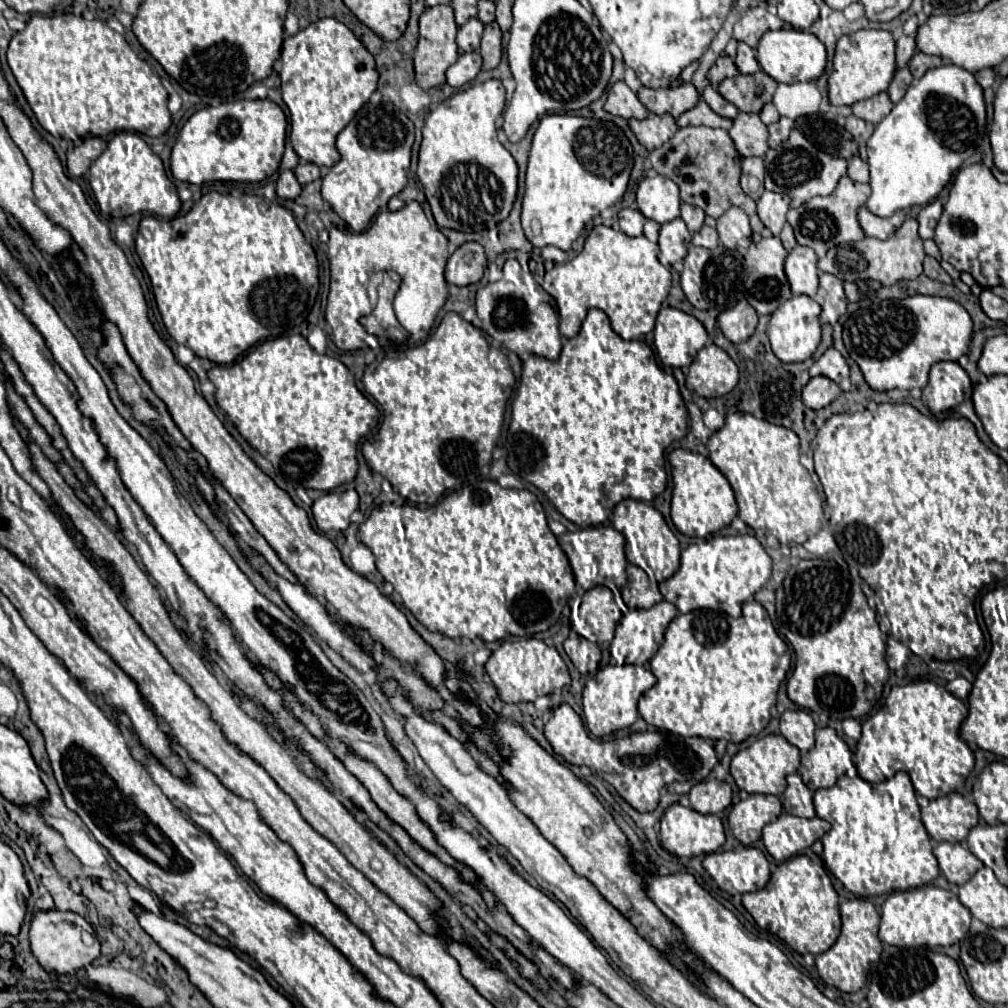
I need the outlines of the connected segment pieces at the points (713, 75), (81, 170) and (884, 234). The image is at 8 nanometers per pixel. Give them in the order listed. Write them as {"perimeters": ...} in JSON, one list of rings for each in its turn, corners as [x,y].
{"perimeters":[[[[718,56],[718,60],[708,70],[706,78],[710,80],[712,86],[718,86],[724,78],[730,78],[730,76],[736,76],[736,74],[738,74],[738,68],[736,68],[734,60],[730,56]]],[[[90,136],[80,146],[76,146],[72,152],[68,152],[68,174],[70,176],[82,176],[90,170],[90,164],[104,152],[106,142],[102,138]]],[[[866,206],[860,208],[858,212],[858,222],[862,226],[862,230],[866,232],[866,236],[874,236],[874,238],[890,238],[904,222],[904,212],[898,210],[896,214],[892,214],[890,218],[880,218],[880,216],[874,216]]]]}

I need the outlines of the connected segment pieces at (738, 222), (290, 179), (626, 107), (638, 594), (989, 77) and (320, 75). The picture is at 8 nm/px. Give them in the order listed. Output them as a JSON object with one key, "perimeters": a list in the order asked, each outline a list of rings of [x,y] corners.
{"perimeters":[[[[732,206],[718,218],[720,244],[724,244],[726,248],[730,248],[730,250],[748,248],[750,234],[752,234],[752,228],[750,228],[748,216],[740,208]]],[[[292,170],[280,172],[280,176],[278,176],[278,180],[276,180],[276,194],[278,194],[280,198],[290,198],[290,200],[294,200],[294,198],[300,194],[300,190],[302,190],[302,186],[298,184],[298,180],[296,180],[296,176],[294,176]]],[[[616,82],[610,90],[608,90],[608,98],[604,104],[604,110],[614,114],[614,116],[622,116],[622,118],[646,118],[648,110],[642,106],[642,102],[638,100],[636,92],[632,92],[624,82]]],[[[630,564],[626,571],[627,583],[621,593],[629,609],[648,609],[662,600],[662,594],[658,592],[656,584],[648,578],[644,568]]],[[[992,68],[980,70],[980,72],[976,74],[976,80],[978,80],[978,84],[980,84],[982,88],[994,86],[994,84],[996,84],[996,78],[998,78],[998,74],[996,74],[996,70],[992,70]]],[[[322,18],[310,24],[306,30],[300,30],[294,36],[288,36],[282,44],[282,72],[280,72],[280,92],[282,100],[290,110],[290,142],[294,152],[316,166],[334,166],[340,160],[340,154],[334,146],[336,134],[352,120],[352,116],[368,102],[370,94],[376,90],[378,74],[372,54],[362,46],[362,42],[338,20]]]]}

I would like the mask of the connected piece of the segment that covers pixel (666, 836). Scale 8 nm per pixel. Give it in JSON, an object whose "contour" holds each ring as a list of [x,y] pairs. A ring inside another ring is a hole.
{"contour":[[[672,804],[664,816],[660,818],[660,840],[664,848],[676,856],[700,856],[716,852],[724,846],[724,826],[718,816],[712,814],[700,814],[692,808],[686,808],[682,804]]]}

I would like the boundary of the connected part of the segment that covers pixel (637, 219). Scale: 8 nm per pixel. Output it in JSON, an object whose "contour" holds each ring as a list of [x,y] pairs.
{"contour":[[[624,208],[624,210],[618,212],[618,226],[628,236],[640,236],[644,222],[646,222],[646,218],[642,216],[640,210]]]}

